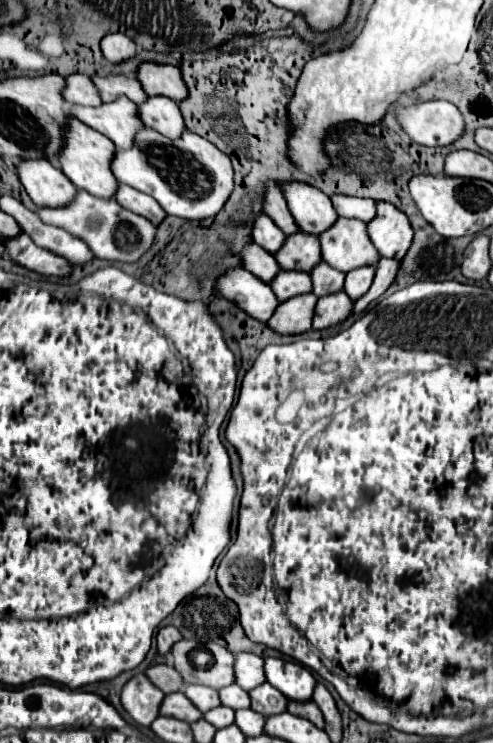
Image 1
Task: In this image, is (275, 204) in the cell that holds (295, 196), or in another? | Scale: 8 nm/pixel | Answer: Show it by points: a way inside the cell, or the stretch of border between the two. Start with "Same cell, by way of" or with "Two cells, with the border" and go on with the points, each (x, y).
Two cells, with the border (280, 186), (282, 194), (286, 199), (288, 210), (294, 217), (294, 222), (298, 225), (300, 231)

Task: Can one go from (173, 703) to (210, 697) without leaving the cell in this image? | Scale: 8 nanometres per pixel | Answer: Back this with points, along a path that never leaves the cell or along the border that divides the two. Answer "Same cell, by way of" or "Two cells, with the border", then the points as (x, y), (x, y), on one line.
Two cells, with the border (183, 691), (190, 699), (190, 702), (203, 715)

